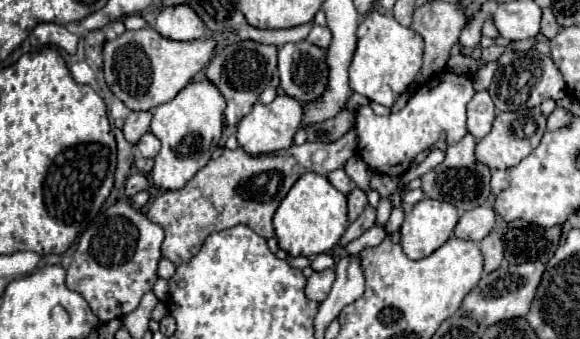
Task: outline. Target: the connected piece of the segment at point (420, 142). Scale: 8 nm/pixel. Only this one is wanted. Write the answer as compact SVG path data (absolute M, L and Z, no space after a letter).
M442 74L436 78L436 82L426 82L422 84L422 88L408 100L408 104L400 110L394 112L390 116L378 116L374 114L374 110L370 106L362 106L356 110L356 130L360 136L358 142L358 154L360 158L368 164L368 168L372 172L378 174L388 174L388 176L402 176L408 168L410 162L414 160L416 154L420 154L422 150L426 150L428 146L432 146L440 134L446 136L448 146L456 144L464 134L468 134L466 128L466 104L470 102L470 98L476 94L474 86L472 86L472 78L464 76L464 74Z

